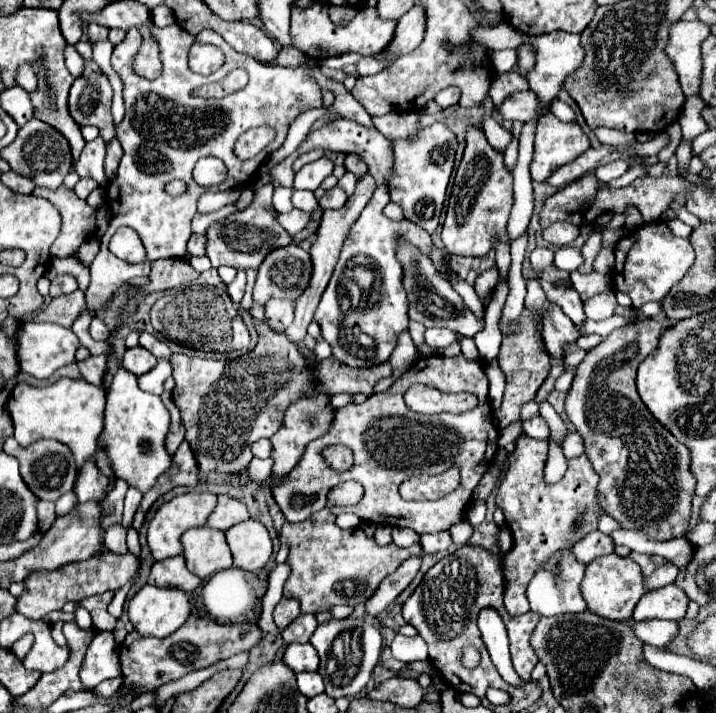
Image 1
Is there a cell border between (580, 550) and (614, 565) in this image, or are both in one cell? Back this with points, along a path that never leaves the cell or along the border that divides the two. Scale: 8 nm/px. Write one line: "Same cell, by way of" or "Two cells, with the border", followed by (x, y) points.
Two cells, with the border (586, 566), (589, 565), (589, 563), (592, 563), (595, 559), (607, 555), (612, 555), (613, 553), (615, 553)

